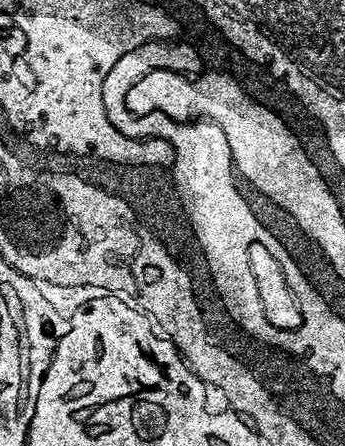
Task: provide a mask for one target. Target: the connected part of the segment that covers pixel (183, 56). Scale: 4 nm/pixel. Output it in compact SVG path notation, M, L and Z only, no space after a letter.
M152 40L140 46L131 47L118 59L117 64L110 69L110 72L106 73L106 78L102 83L103 108L106 109L107 121L112 127L118 129L120 134L130 136L133 139L145 139L153 136L153 116L137 117L136 114L130 113L126 105L126 94L142 77L156 71L178 72L180 75L189 77L199 76L203 72L203 59L198 57L197 50L194 49L191 42L183 42L172 45L170 41Z

